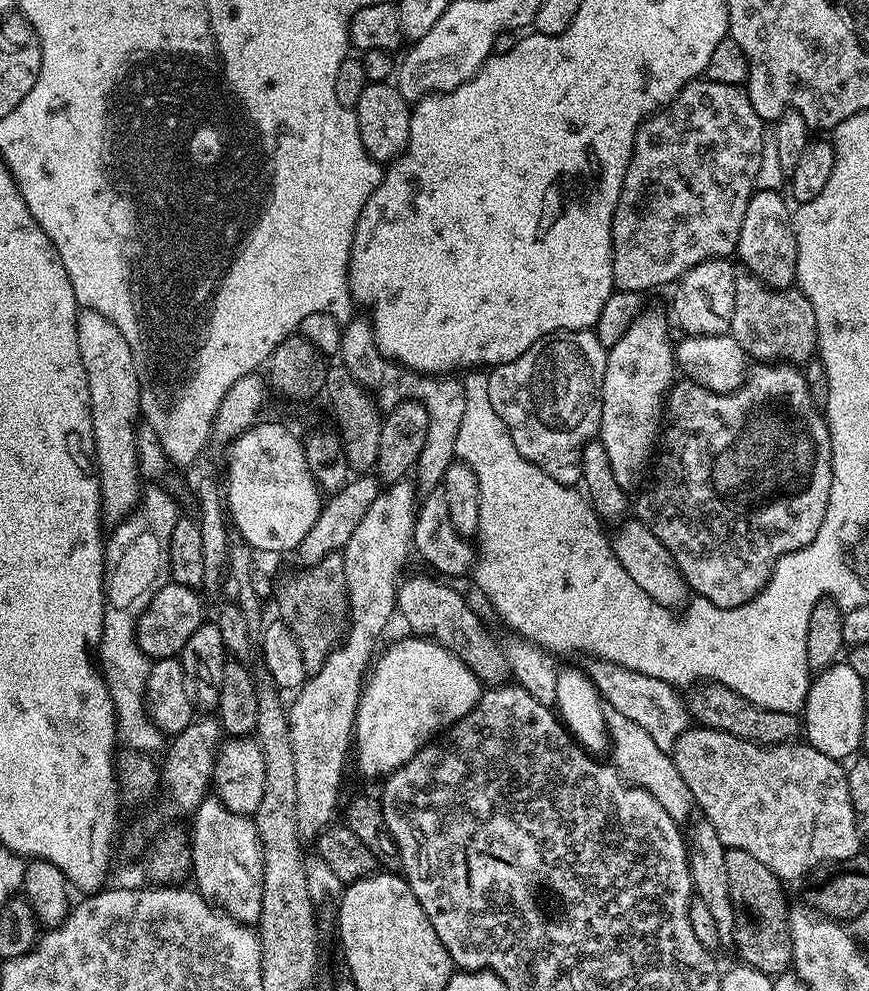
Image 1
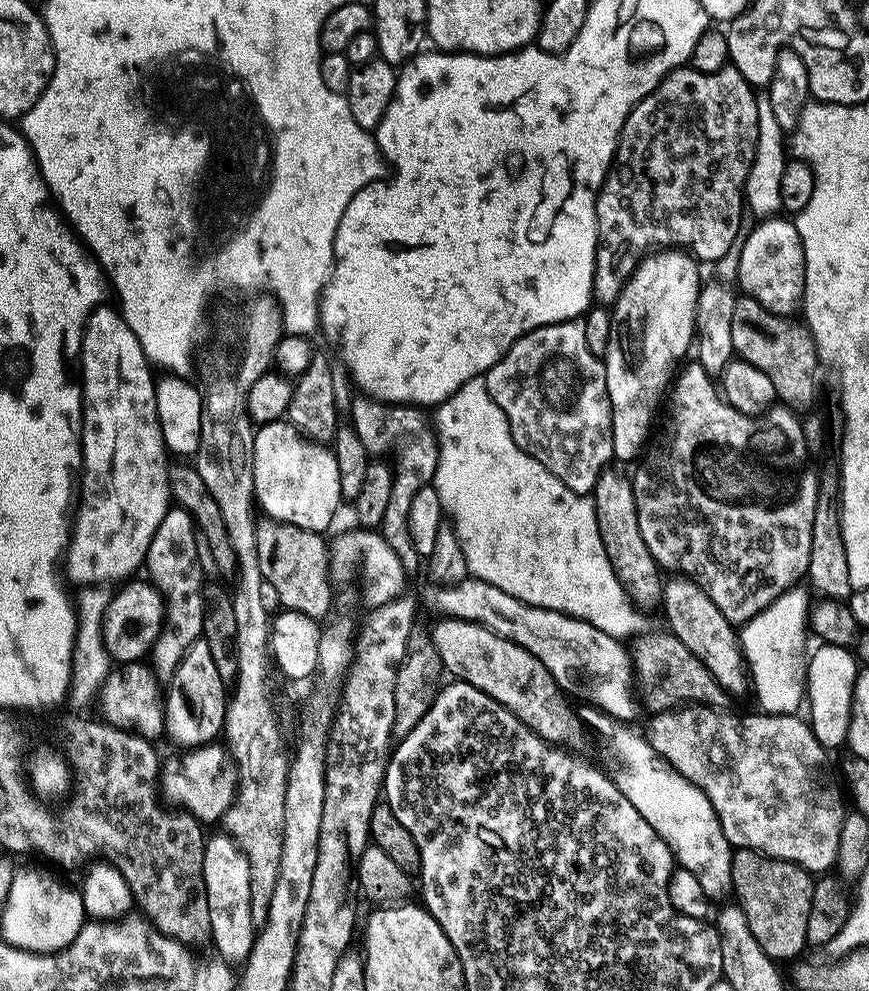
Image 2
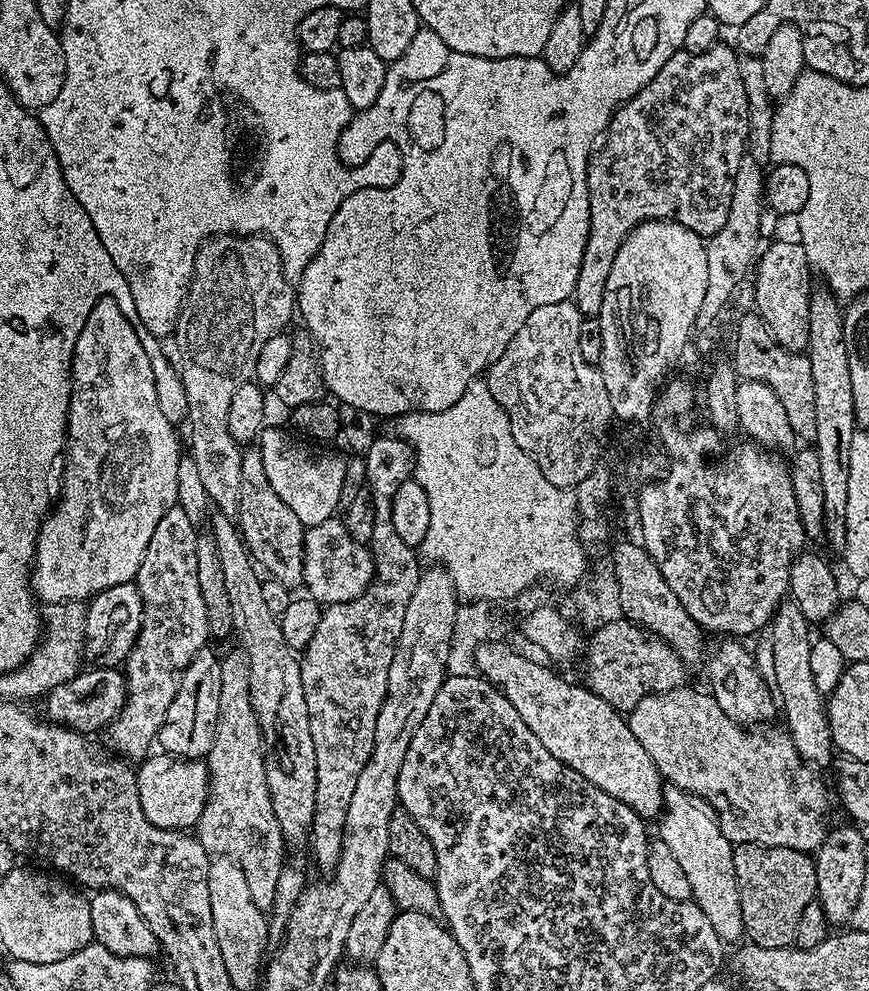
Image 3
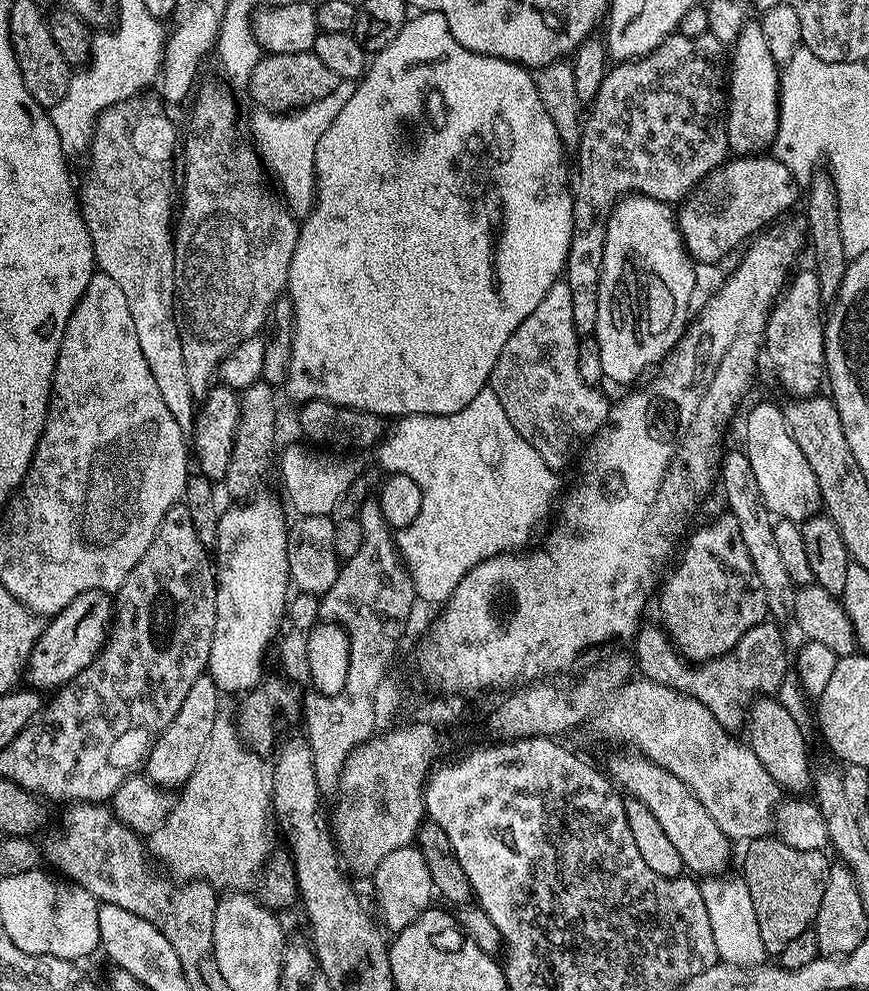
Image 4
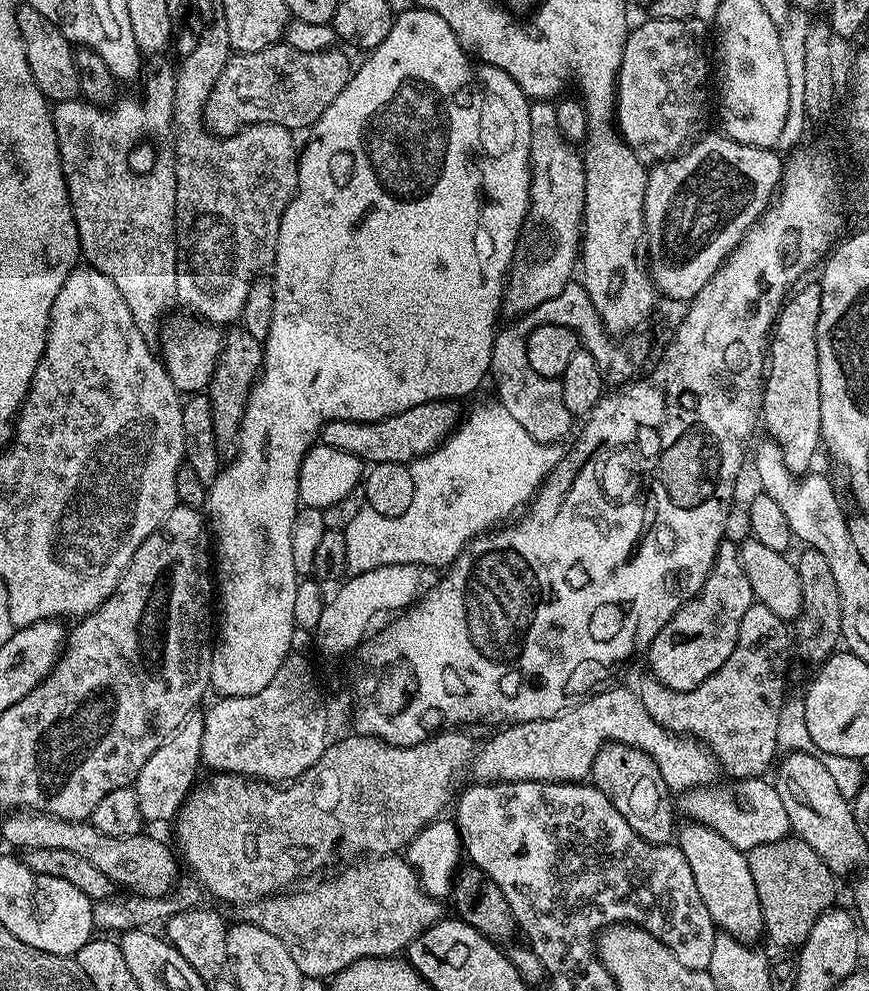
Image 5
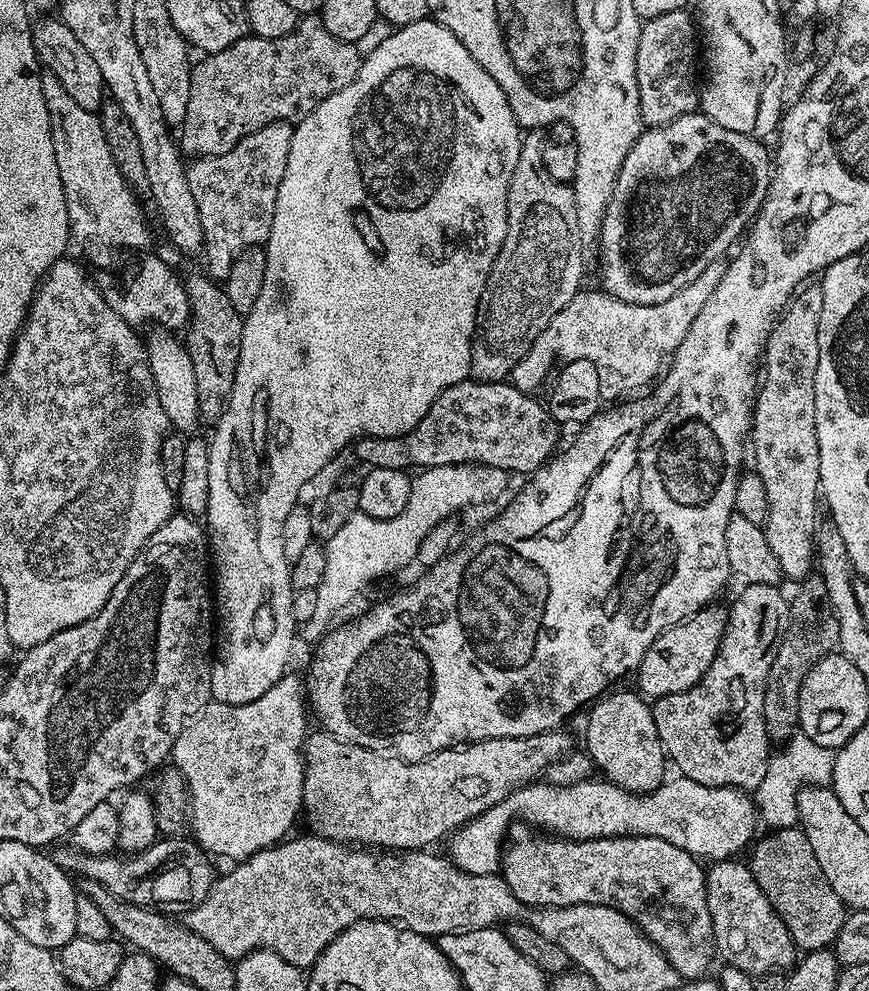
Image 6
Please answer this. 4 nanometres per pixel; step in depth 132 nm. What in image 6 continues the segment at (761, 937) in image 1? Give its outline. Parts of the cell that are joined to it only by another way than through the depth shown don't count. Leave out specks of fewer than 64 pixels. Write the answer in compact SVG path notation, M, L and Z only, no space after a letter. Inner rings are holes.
M799 826L778 828L766 835L769 836L761 835L755 841L750 859L762 894L766 894L778 918L782 918L797 949L805 953L831 949L844 925L846 905L834 894L834 886L826 882L826 874L822 874L822 866L818 866L818 857L810 847L810 838L806 838Z

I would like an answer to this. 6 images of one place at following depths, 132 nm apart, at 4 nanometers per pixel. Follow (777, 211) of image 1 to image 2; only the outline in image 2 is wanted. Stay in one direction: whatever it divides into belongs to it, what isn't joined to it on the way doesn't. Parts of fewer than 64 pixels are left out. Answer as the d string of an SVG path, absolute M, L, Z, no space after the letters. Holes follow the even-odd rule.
M761 219L757 223L760 225L748 237L743 237L738 248L740 257L736 260L736 280L740 283L739 291L766 306L766 310L779 316L795 317L804 303L806 258L795 223L791 219L780 219Z

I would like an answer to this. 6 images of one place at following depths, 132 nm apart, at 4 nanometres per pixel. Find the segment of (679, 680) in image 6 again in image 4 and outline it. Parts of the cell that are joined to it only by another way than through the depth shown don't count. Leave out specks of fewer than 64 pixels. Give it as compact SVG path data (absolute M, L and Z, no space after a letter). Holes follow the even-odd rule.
M730 514L723 515L702 525L692 537L687 537L688 545L685 546L684 553L683 548L679 553L680 565L667 573L658 592L660 612L664 615L662 627L676 651L689 662L713 660L715 656L726 654L736 645L738 638L746 634L746 630L765 623L769 615L762 582L758 582L758 574L754 570L754 562L750 562L750 554L746 554L742 530L738 530L738 518Z

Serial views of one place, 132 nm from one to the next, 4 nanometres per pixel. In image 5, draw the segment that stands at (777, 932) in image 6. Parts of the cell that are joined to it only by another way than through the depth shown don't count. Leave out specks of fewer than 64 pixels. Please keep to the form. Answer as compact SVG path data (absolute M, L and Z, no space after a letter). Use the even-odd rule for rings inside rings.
M685 823L685 828L678 832L678 846L682 854L686 854L686 862L690 862L690 874L694 874L694 886L698 886L698 894L702 894L702 902L706 902L706 910L710 910L710 918L717 929L725 936L733 936L744 944L755 945L756 939L764 936L764 919L762 906L758 902L758 890L754 890L754 878L750 878L748 857L739 848L730 846L722 834L710 830L701 824Z

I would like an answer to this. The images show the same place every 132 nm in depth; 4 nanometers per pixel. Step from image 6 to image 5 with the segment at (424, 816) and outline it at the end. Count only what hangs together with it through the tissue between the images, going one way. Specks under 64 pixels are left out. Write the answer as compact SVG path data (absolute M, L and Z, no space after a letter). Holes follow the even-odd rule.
M607 688L573 704L554 718L501 727L497 731L500 733L483 744L482 751L475 757L475 779L480 782L548 780L552 784L584 782L591 777L594 758L598 758L604 745L625 744L641 748L654 758L658 770L662 770L662 778L666 778L666 786L673 793L717 783L716 758L705 744L658 726L633 689L631 692L628 688Z

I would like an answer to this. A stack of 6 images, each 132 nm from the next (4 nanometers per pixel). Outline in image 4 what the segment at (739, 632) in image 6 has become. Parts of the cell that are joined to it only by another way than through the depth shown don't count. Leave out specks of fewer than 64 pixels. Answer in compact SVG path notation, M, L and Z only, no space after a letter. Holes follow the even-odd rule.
M765 622L746 630L742 638L726 654L715 656L713 660L689 662L676 651L663 627L641 627L634 637L636 652L634 664L639 675L646 680L670 686L706 706L714 718L729 730L745 727L748 710L757 698L768 698L776 694L782 685L783 676L790 671L790 654L784 645L781 625Z

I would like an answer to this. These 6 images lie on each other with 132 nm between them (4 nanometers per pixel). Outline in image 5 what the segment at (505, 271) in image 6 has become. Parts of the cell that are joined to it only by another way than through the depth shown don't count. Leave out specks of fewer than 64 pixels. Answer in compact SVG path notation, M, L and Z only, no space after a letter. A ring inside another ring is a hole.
M537 100L529 103L530 114L530 202L528 218L520 241L516 244L516 253L512 256L512 266L508 269L508 279L504 285L502 312L505 317L519 318L525 312L544 308L547 300L556 300L564 287L573 279L572 271L577 271L578 257L582 252L582 221L584 219L584 199L586 198L586 174L584 157L573 145L562 138L558 130L556 104L552 100Z

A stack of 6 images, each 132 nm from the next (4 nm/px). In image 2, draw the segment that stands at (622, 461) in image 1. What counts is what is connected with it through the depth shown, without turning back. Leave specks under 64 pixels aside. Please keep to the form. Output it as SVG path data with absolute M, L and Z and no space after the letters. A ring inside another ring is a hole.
M662 250L649 255L611 305L610 342L602 359L612 403L612 454L617 461L635 461L641 455L653 431L656 407L659 404L661 407L678 365L693 347L696 298L702 287L696 267L697 261L682 250Z

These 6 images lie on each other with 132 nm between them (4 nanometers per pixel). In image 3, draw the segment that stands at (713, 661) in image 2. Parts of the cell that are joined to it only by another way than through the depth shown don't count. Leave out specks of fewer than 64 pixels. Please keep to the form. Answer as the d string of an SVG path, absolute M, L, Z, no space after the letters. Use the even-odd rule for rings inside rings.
M736 638L721 639L716 649L711 649L707 657L708 680L712 683L710 695L722 706L722 714L730 718L730 722L739 724L749 730L764 726L767 720L777 719L778 704L774 699L774 688L761 674L756 663L755 655L743 648L741 641Z

